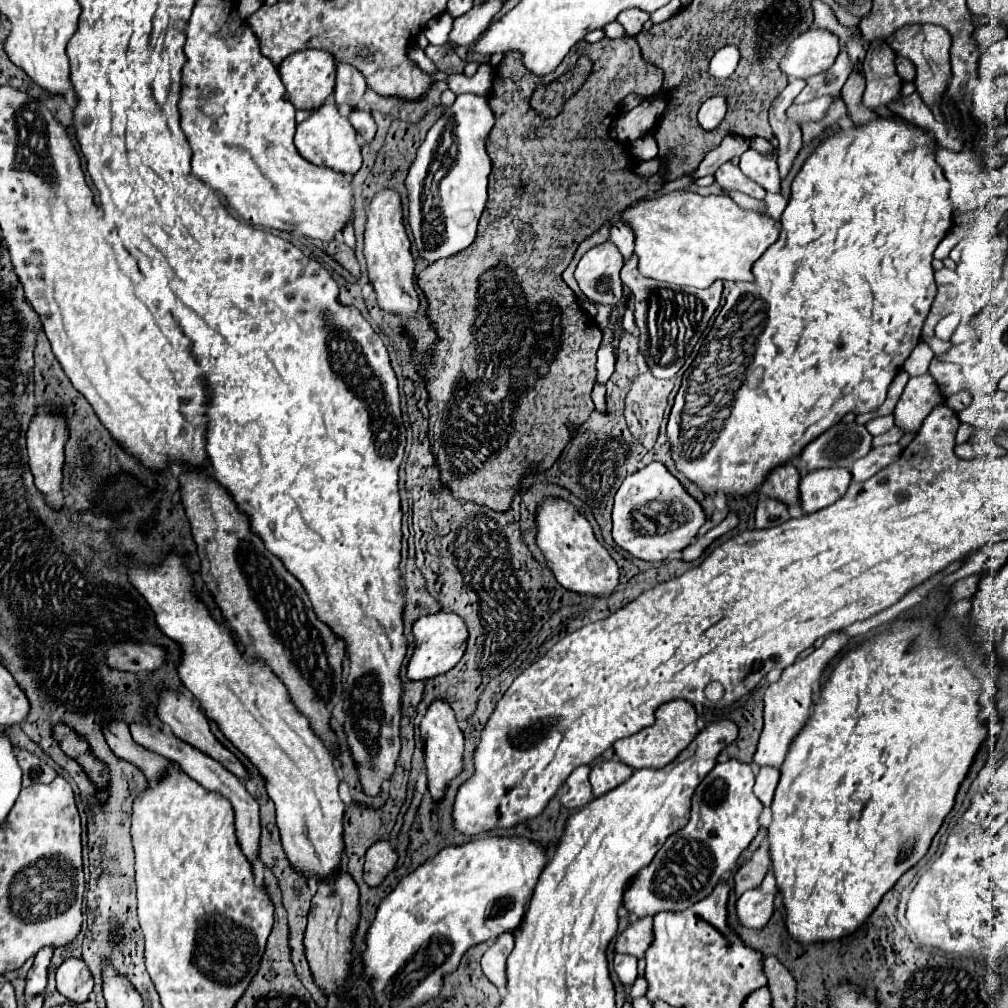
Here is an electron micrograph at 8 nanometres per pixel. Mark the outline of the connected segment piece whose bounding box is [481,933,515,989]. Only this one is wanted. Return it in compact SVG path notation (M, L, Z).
M503 933L495 939L495 943L485 951L481 959L481 969L487 975L491 983L495 983L499 989L505 987L505 959L513 949L513 933Z

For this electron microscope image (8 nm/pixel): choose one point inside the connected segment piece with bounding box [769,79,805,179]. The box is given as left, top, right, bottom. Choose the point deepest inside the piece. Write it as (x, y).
(788, 134)

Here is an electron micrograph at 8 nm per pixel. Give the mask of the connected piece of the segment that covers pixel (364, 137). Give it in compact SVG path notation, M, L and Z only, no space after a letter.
M361 109L361 111L349 111L349 121L355 127L355 131L361 137L361 143L369 143L375 137L375 121L371 117L369 111Z

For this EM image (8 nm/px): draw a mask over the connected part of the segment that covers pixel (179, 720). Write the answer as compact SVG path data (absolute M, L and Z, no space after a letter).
M163 691L163 693L161 693L159 707L157 707L157 715L159 715L159 719L161 719L163 723L167 723L167 725L173 729L173 733L175 733L179 739L183 739L185 743L197 747L199 751L207 753L209 757L217 759L227 771L231 771L231 773L237 775L239 779L247 779L247 777L249 777L249 773L247 773L247 769L243 767L243 763L241 763L241 761L239 761L229 749L225 749L225 747L213 737L205 713L193 705L193 701L191 701L191 693L189 693L189 691L183 691L183 693Z

